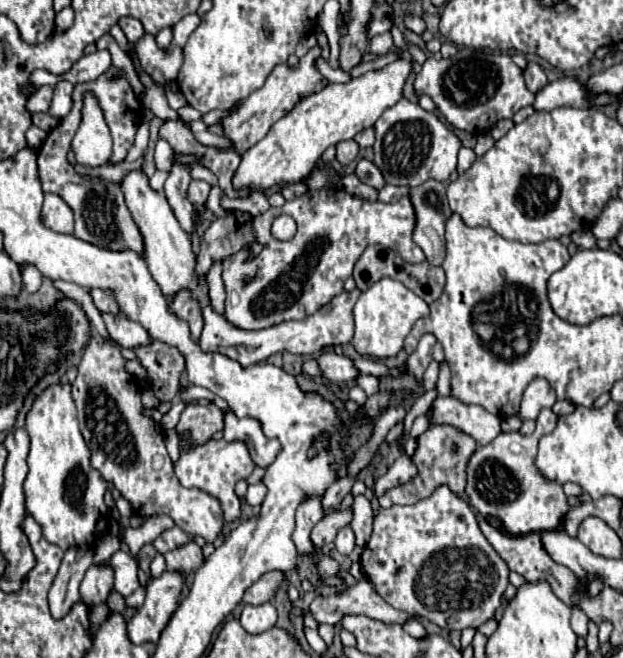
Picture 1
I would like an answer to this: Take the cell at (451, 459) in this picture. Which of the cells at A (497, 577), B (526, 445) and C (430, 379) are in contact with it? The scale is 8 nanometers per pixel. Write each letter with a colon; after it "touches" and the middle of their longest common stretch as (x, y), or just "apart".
A: touches (427, 496)
B: touches (466, 474)
C: apart

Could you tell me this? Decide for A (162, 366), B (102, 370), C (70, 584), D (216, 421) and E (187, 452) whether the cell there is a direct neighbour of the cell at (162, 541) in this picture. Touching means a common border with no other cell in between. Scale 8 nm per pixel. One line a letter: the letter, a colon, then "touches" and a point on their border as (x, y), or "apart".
A: apart
B: touches (189, 534)
C: apart
D: apart
E: apart

